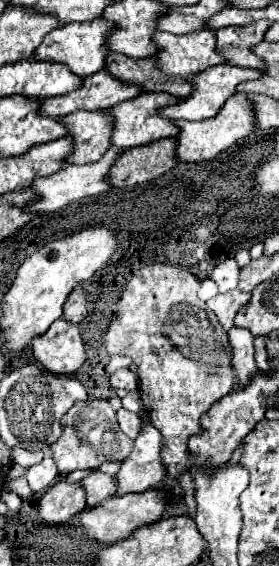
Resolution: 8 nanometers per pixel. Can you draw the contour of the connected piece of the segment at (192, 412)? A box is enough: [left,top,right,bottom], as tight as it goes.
[104,265,236,477]

